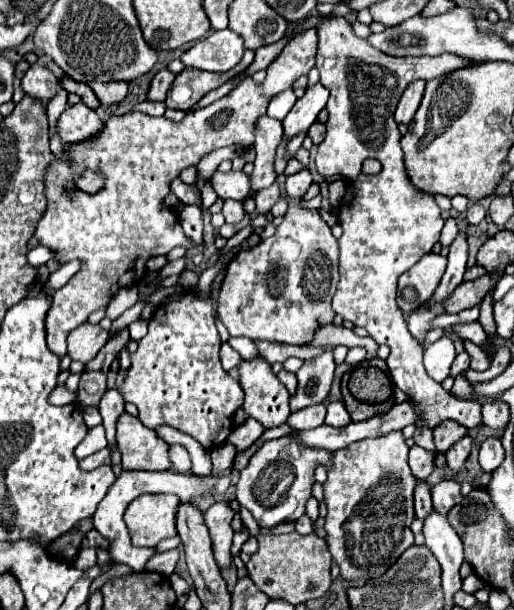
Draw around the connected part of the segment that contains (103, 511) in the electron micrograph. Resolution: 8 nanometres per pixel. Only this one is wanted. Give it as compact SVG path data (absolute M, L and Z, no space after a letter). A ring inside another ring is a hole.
M122 471L120 477L116 477L114 485L110 487L110 491L106 493L106 497L102 499L102 503L98 505L92 521L94 521L94 529L108 539L108 553L112 557L112 561L116 563L124 563L128 567L132 567L134 571L142 571L144 563L150 559L150 555L154 555L154 549L136 549L130 541L130 533L128 527L124 523L124 511L130 505L130 501L134 501L136 497L144 495L144 493L174 493L178 495L184 503L194 503L194 499L204 497L206 493L210 495L222 495L226 493L226 489L230 487L230 479L228 477L214 477L214 475L194 475L194 473L176 473L176 471Z

